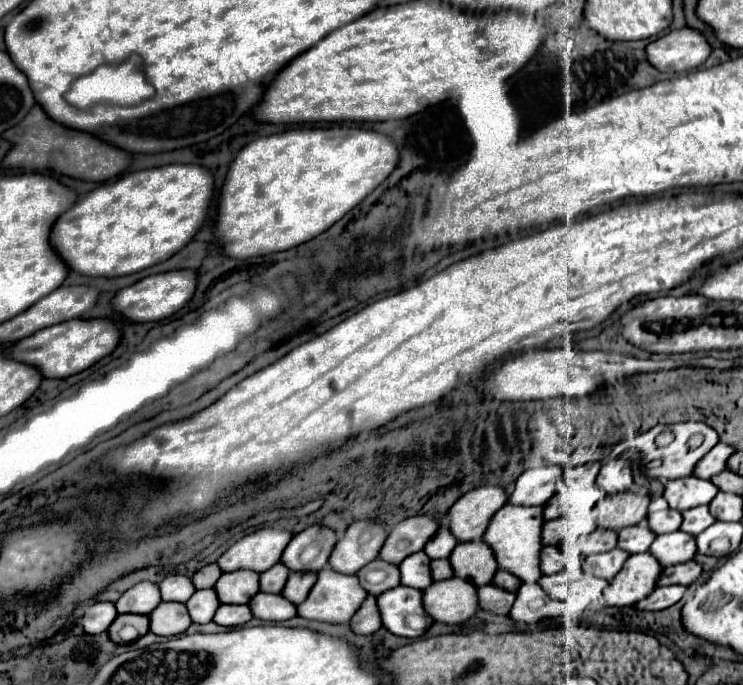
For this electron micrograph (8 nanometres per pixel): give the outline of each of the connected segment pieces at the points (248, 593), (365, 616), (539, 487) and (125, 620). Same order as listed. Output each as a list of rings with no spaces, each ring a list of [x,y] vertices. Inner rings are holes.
[[[233,571],[223,573],[215,585],[219,603],[243,605],[259,591],[259,575],[253,571]]]
[[[367,595],[361,609],[351,619],[351,631],[355,635],[373,635],[381,627],[381,617],[377,611],[377,599],[373,595]]]
[[[559,465],[529,469],[519,475],[513,493],[509,495],[511,505],[545,505],[555,493],[555,485],[561,477]]]
[[[119,615],[119,617],[111,623],[111,627],[109,627],[109,637],[111,637],[113,643],[123,645],[123,641],[119,639],[117,633],[119,633],[121,627],[125,627],[125,625],[133,625],[133,627],[139,631],[139,635],[145,635],[145,633],[149,631],[149,617],[145,617],[145,615]]]

